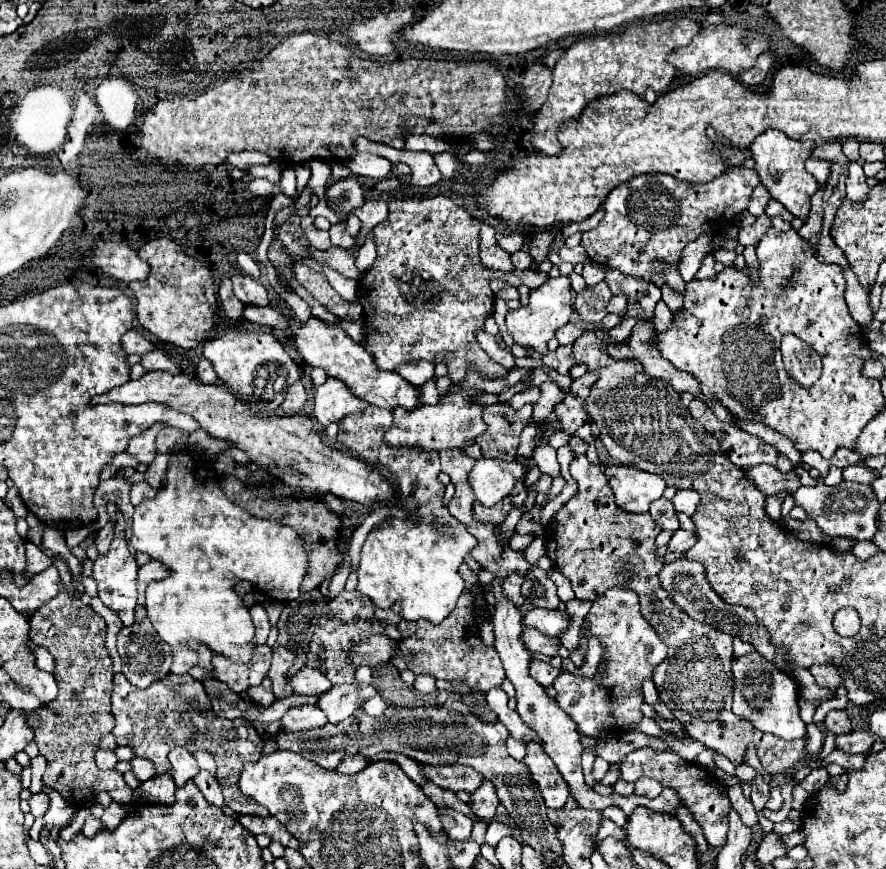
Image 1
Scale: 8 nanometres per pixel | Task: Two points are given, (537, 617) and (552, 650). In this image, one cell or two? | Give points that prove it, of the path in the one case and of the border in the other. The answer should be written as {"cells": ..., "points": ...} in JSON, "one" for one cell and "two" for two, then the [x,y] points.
{"cells":"two","points":[[523,627],[527,627],[527,629],[539,630],[539,633],[542,633],[543,635],[552,638],[560,637]]}

